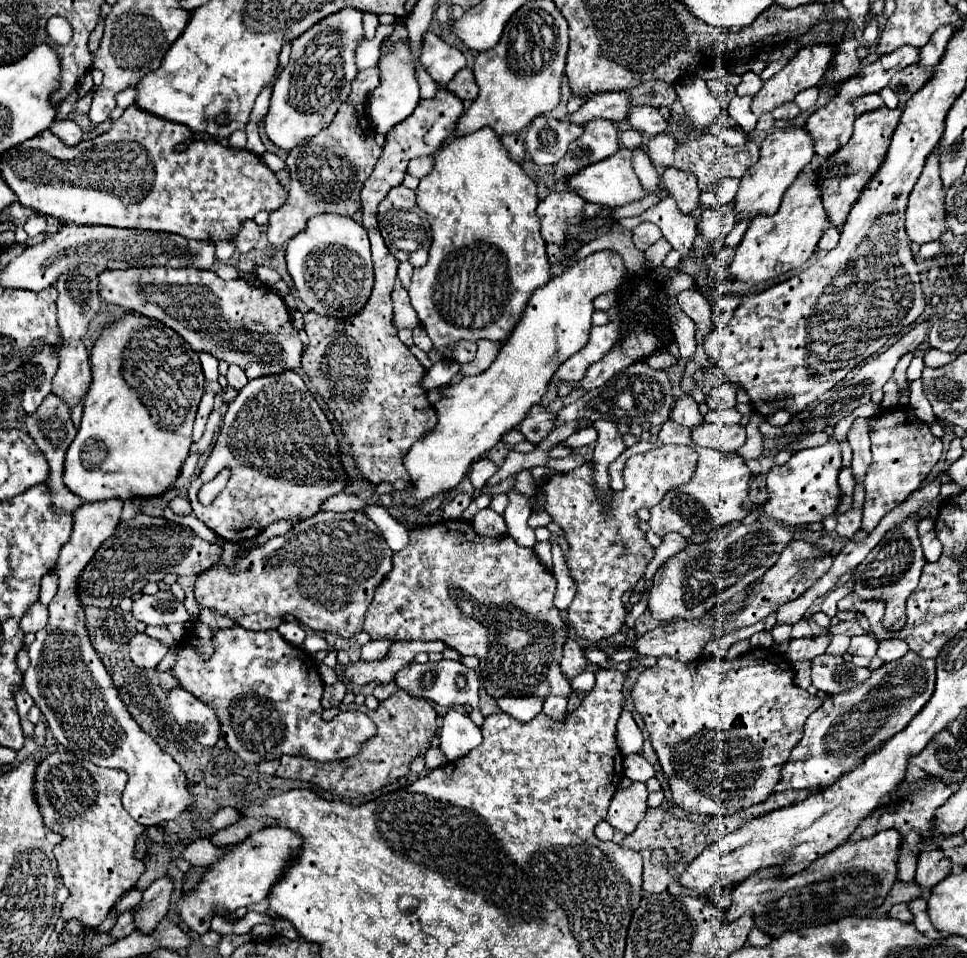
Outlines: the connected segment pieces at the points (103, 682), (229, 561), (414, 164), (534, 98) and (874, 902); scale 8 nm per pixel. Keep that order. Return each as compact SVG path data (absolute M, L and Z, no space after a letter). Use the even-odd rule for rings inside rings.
M118 499L88 503L74 513L70 541L60 549L54 569L58 575L58 591L48 605L50 621L36 633L34 643L28 647L30 665L24 673L24 689L46 717L56 741L70 753L98 767L122 769L128 773L122 805L140 825L152 827L190 811L196 797L188 791L186 773L180 765L164 753L128 713L108 669L92 647L86 629L86 613L78 599L78 579L100 545L114 533L120 523L120 513L122 503Z
M223 541L223 553L219 560L219 563L231 568L234 565L234 559L236 557L236 543Z
M428 155L428 157L416 157L408 165L408 173L418 177L418 179L422 179L424 175L428 175L432 171L432 167L434 167L434 157L432 155Z
M526 1L506 23L498 45L488 51L482 51L476 57L474 77L480 87L480 93L472 101L470 109L460 115L456 123L456 137L464 137L482 127L494 129L498 137L520 133L538 115L544 115L546 111L556 109L560 101L560 83L564 77L566 53L568 53L568 23L562 17L562 13L556 9L554 1Z
M880 831L868 839L858 839L854 843L846 841L790 879L754 875L754 879L746 879L746 883L734 887L732 905L726 911L724 921L732 923L750 909L760 931L770 937L780 937L788 931L800 931L844 917L870 917L874 915L874 909L884 903L884 897L896 881L898 845L898 831Z

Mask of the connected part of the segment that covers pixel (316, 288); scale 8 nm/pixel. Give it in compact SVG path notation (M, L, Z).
M316 215L306 229L290 239L286 267L294 281L298 299L320 317L350 319L368 301L374 285L370 241L366 229L350 217Z

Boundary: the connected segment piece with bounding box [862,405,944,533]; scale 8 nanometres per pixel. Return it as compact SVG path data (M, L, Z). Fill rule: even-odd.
M896 405L880 411L870 419L870 439L872 439L872 463L868 467L868 477L864 481L866 501L864 501L864 521L862 527L868 533L878 525L878 521L898 507L912 491L916 491L928 477L932 467L940 461L942 441L936 439L930 427L916 417L910 405Z

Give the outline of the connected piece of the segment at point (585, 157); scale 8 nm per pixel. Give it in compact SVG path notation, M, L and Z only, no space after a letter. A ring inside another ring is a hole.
M594 119L584 125L584 133L570 143L566 155L560 159L554 177L556 177L556 189L568 189L566 177L574 175L576 171L602 161L610 155L614 155L620 149L618 141L618 129L614 121L606 119Z

